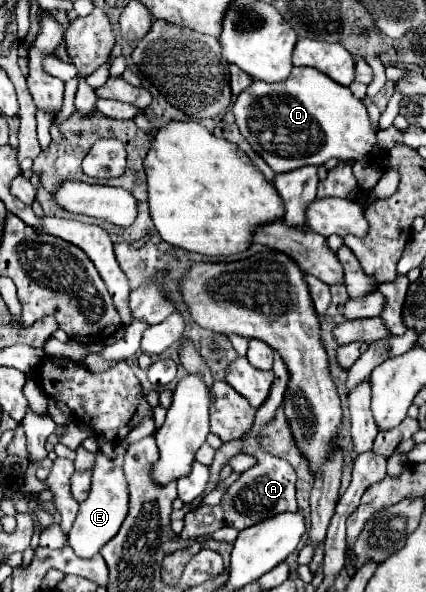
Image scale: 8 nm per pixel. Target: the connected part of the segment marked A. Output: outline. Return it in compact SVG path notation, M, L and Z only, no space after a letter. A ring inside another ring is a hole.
M275 354L273 372L275 372L275 380L273 380L273 386L269 390L269 396L267 396L265 404L261 404L261 410L257 410L253 426L239 438L241 444L243 444L243 452L253 456L257 460L257 464L239 474L239 478L225 490L225 494L223 494L223 498L221 498L221 502L217 506L199 506L199 508L187 512L183 532L179 534L181 540L205 538L205 536L213 534L215 530L219 530L223 526L233 526L237 530L245 530L245 528L249 528L253 524L259 524L261 520L265 520L269 516L277 516L281 512L297 512L295 470L293 470L293 466L289 462L269 454L261 444L261 432L273 420L277 408L281 406L283 392L285 392L287 380L289 380L289 372L287 372L287 368L285 368L285 364L283 364L279 354Z

